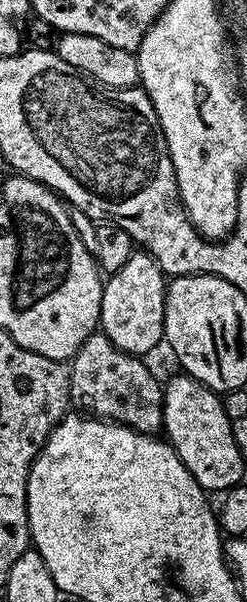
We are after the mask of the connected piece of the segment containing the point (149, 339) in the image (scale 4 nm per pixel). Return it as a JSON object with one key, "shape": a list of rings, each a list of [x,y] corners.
{"shape":[[[136,251],[120,267],[120,271],[109,274],[102,287],[102,320],[100,331],[120,351],[135,355],[147,355],[164,338],[164,299],[168,278],[160,271],[158,262],[145,251]]]}

